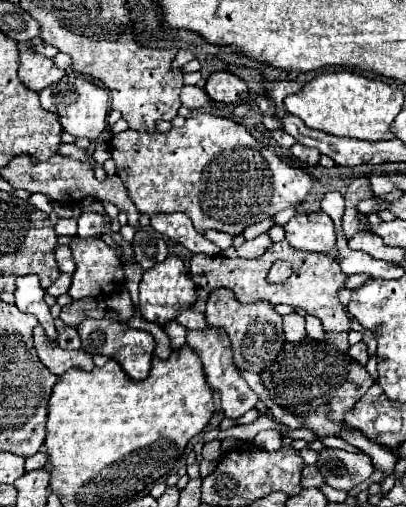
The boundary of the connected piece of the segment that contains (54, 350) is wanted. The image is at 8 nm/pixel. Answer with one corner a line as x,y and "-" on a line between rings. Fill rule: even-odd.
39,325
33,329
33,337
35,337
35,349
37,349
39,359
57,377
61,377
71,367
81,367
85,371
91,371
95,367
89,353
85,353
83,349
79,349
79,351
65,351
65,349
61,349
57,345
57,341
51,341
45,335
43,327
39,327

